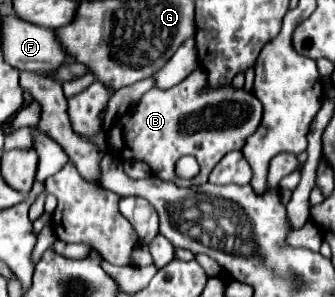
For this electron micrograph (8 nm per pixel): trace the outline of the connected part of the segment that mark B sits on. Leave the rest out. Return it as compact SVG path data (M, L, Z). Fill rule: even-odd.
M196 67L184 81L180 81L178 85L174 85L170 89L154 87L148 93L144 93L140 97L140 101L136 103L136 107L130 109L128 113L120 115L116 119L116 123L108 129L108 145L110 145L110 153L114 157L118 157L122 161L128 161L128 159L144 161L150 165L152 173L156 177L160 177L162 181L172 181L180 187L192 187L192 185L206 183L210 171L216 167L216 163L226 153L234 151L234 149L242 149L244 141L258 129L260 121L262 121L262 105L254 93L236 89L232 85L222 85L220 89L212 89L208 85L208 75L204 73L204 69ZM184 155L194 155L198 159L200 173L194 179L178 179L178 175L176 175L176 161Z

